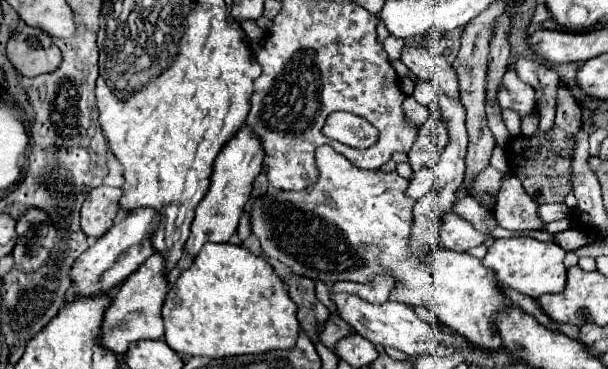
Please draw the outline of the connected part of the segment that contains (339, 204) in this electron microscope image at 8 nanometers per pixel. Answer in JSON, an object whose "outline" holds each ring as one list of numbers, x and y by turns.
{"outline":[[320,146,316,148,316,170,318,170,318,180,316,184,300,190,300,192,290,192,290,190,276,190,276,188,268,188,262,196,258,196,248,214,250,214,250,228,254,232,254,236,260,240,260,248,262,252,272,258,272,260,278,260,282,262,284,266,288,266,294,274,300,274,300,276,306,276,306,278,312,278,312,280,322,280,326,286,334,284,334,282,340,282,340,280,350,280,350,282,370,282,376,274,392,274,392,278,396,280,396,286,392,290,392,300,396,302,404,302,404,304,412,304,412,306,426,306,430,310,434,310,440,318,440,322,444,326,450,328,450,332,454,334,460,334,464,336,474,348,480,348,484,352,496,352,502,344,500,344,500,336,496,334,496,330,492,328,494,324,494,314,500,312,500,308,506,308,510,306,510,302,504,300,502,296,502,290,498,288,498,282,496,282,496,274,488,268,482,266,482,262,466,252,452,252,452,250,446,250,446,248,440,248,438,252,430,254,430,256,420,256,420,258,408,258,408,236,410,236,410,224,412,224,412,206,414,206,414,200,406,196,406,188,408,188,408,180,400,178,396,172,382,172,382,170,360,170,358,166,354,166,348,158,344,158,342,154,334,152,332,146]]}

